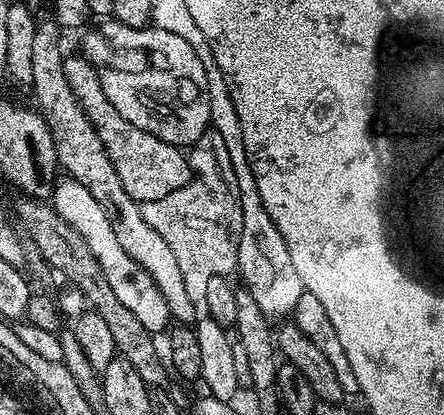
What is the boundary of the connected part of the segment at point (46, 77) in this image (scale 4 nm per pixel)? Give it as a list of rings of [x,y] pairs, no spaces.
[[[55,20],[50,22],[40,21],[35,27],[33,36],[33,80],[29,84],[29,90],[35,93],[34,105],[43,115],[45,124],[51,130],[53,144],[57,148],[57,160],[70,177],[76,178],[105,208],[105,216],[109,216],[109,224],[113,224],[113,232],[117,240],[149,276],[153,276],[153,284],[161,288],[161,296],[169,305],[172,319],[180,325],[192,325],[199,312],[196,312],[197,304],[192,300],[185,289],[185,282],[181,280],[181,268],[177,265],[177,258],[169,249],[169,244],[161,240],[158,232],[153,232],[143,215],[140,203],[135,202],[125,192],[125,184],[121,184],[121,176],[117,176],[117,168],[113,168],[113,160],[109,160],[109,152],[105,152],[105,144],[101,144],[101,136],[97,136],[97,128],[85,116],[81,104],[73,96],[73,88],[69,88],[69,80],[65,80],[65,68],[63,60],[65,49],[59,43],[61,27]]]

